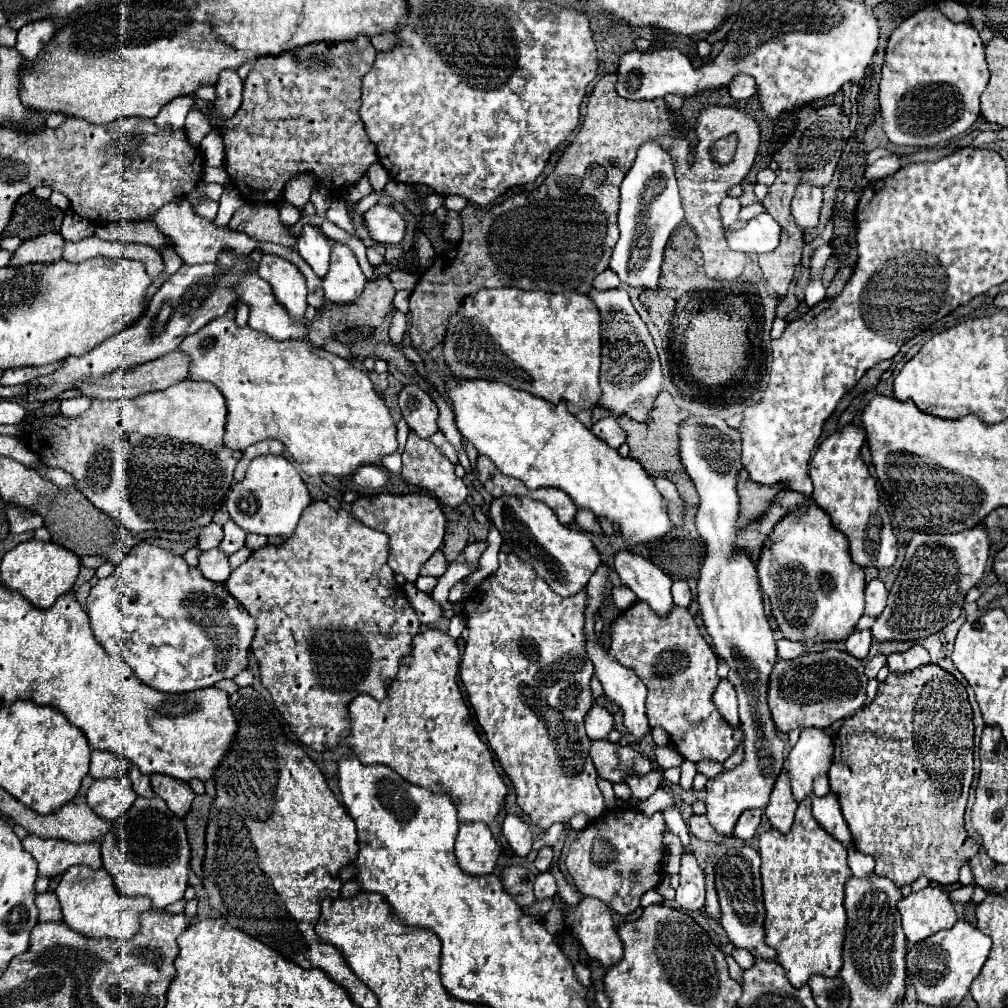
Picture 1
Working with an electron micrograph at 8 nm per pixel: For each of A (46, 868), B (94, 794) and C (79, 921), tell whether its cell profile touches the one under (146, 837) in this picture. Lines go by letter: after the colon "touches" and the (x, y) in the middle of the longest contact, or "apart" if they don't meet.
A: touches (100, 854)
B: touches (126, 809)
C: touches (121, 892)

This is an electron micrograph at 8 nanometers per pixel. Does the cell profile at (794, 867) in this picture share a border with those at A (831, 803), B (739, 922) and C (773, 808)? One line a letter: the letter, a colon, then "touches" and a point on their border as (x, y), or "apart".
A: touches (824, 827)
B: touches (764, 907)
C: touches (791, 824)

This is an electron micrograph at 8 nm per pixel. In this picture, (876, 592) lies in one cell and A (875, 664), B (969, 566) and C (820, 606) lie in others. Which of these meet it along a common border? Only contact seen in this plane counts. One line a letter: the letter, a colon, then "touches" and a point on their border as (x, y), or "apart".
A: apart
B: touches (884, 607)
C: touches (864, 598)

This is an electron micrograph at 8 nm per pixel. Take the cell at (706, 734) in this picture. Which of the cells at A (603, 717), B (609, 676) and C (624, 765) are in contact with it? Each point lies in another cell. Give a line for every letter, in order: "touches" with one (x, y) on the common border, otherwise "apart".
A: apart
B: touches (639, 679)
C: apart

